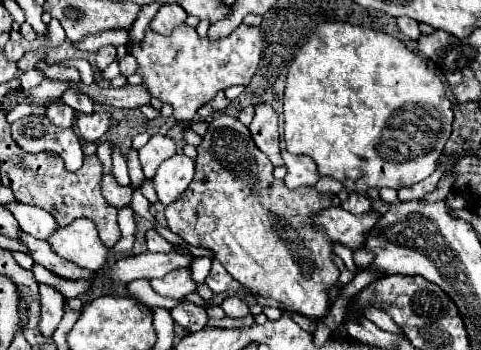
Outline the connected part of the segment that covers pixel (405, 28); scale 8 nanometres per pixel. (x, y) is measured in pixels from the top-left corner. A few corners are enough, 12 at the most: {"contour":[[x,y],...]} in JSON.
{"contour":[[399,17],[401,33],[409,39],[421,37],[419,25],[409,17]]}

